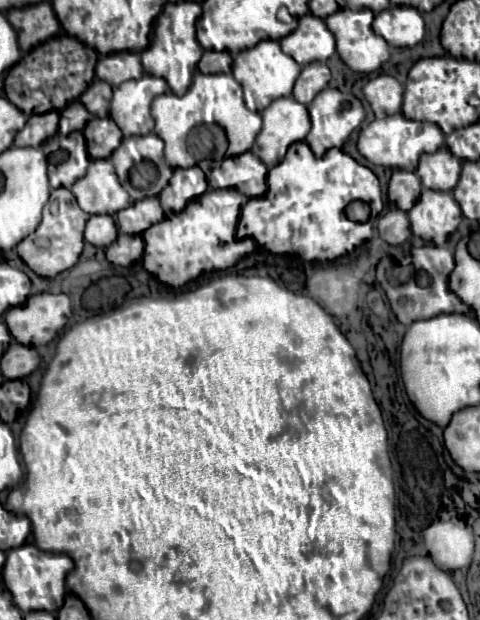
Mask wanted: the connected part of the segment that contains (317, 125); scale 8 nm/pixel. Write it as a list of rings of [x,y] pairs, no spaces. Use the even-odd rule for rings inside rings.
[[[324,88],[310,104],[308,104],[308,114],[310,114],[311,128],[306,136],[306,144],[312,148],[316,156],[324,156],[326,150],[330,148],[340,148],[346,138],[362,124],[364,120],[364,108],[360,100],[354,96],[346,96],[336,88]]]

